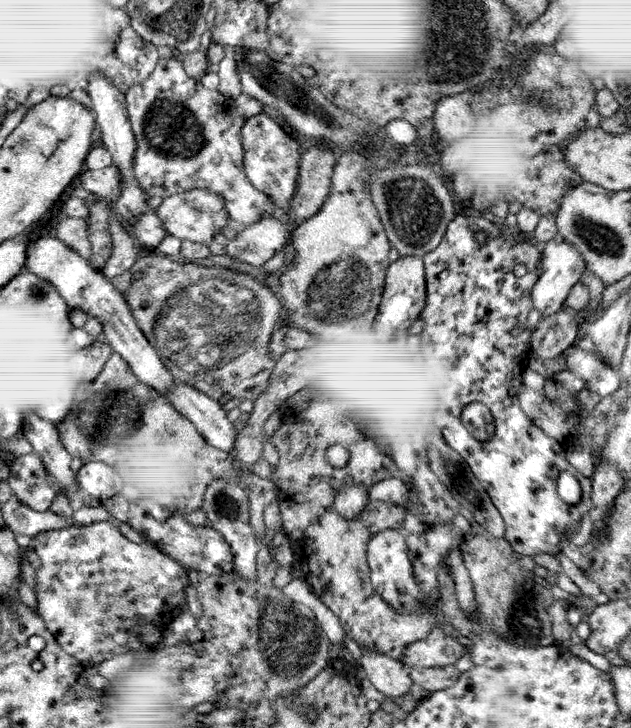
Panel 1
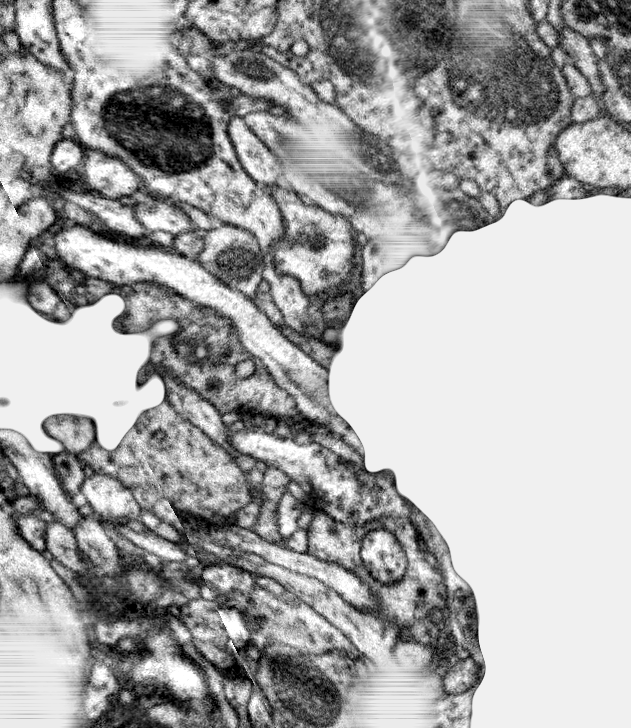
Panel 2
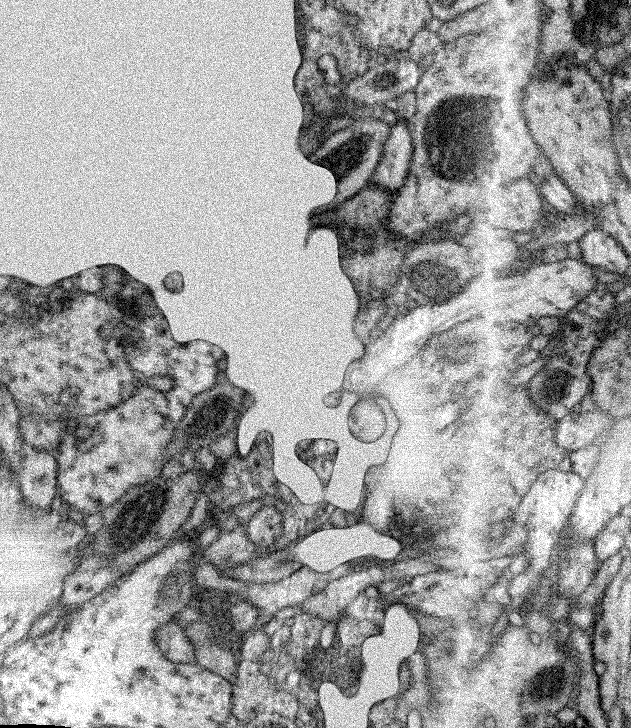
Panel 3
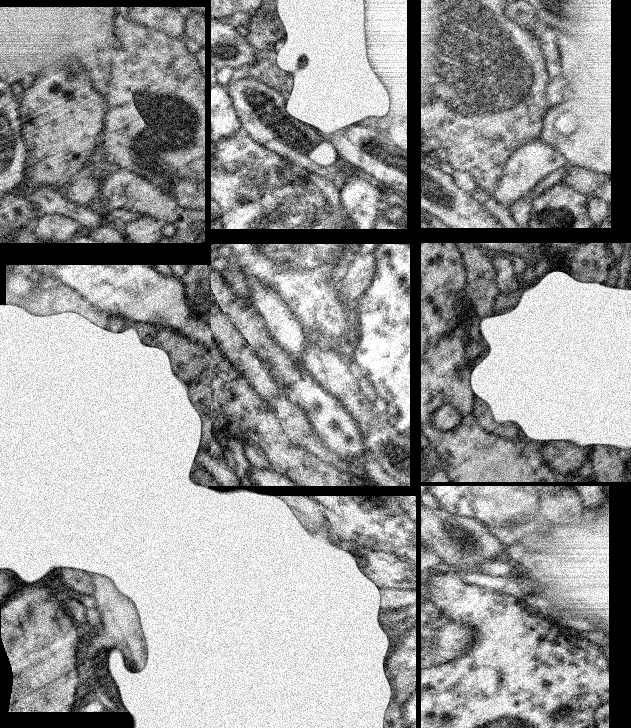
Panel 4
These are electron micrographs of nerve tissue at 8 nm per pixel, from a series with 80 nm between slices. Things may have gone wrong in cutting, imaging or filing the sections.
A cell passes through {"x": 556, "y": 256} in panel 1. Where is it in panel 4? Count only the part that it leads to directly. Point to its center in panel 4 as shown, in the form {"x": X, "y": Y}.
{"x": 526, "y": 167}

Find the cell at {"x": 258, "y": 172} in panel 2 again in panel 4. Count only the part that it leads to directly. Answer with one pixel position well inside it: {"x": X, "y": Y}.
{"x": 219, "y": 114}

